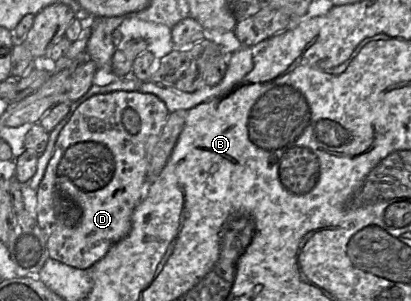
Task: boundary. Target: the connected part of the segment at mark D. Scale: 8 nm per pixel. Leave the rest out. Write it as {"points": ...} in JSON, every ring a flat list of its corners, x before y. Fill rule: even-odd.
{"points":[[115,91,106,94,97,94,82,103,74,112,73,116,61,130,55,144,54,154,51,157,44,177,37,190,37,224,44,236,49,257,61,263,78,269,89,269,99,261,109,249,131,230,131,217,134,209,142,200,145,190,149,185,147,180,147,153,146,143,150,137,156,137,163,130,170,112,165,103,154,94,141,93,138,91]]}

